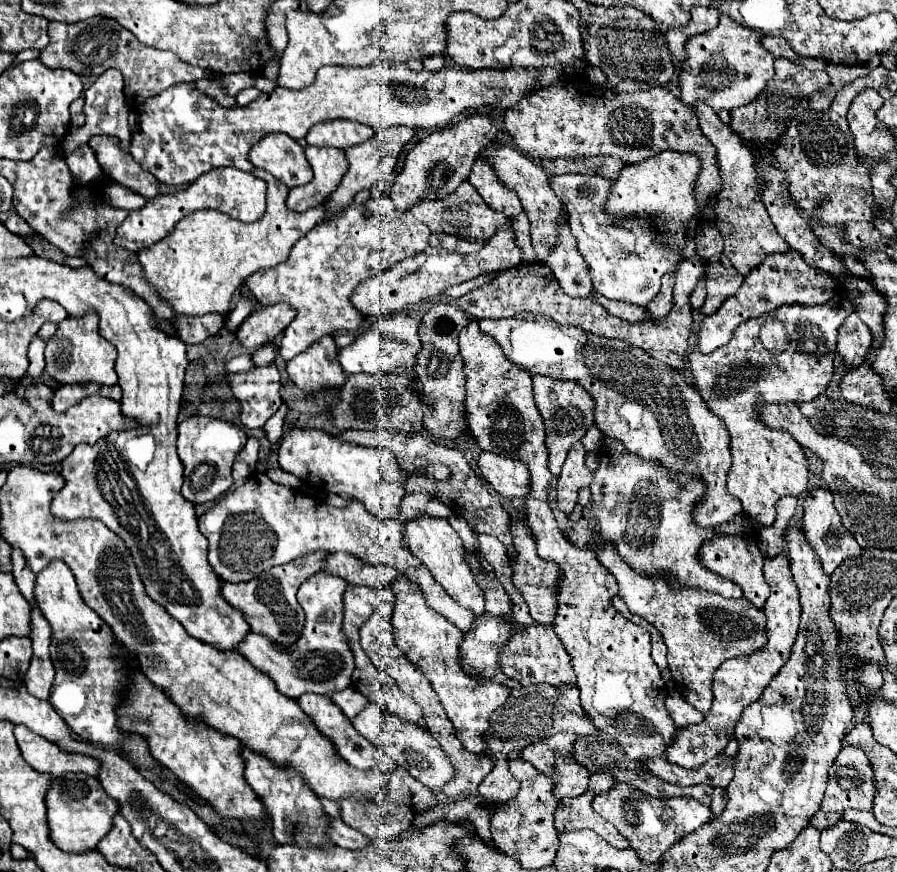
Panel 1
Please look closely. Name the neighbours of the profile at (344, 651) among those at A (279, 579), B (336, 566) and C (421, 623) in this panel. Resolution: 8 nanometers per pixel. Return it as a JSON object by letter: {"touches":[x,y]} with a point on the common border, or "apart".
{"A":{"touches":[303,623]},"B":{"touches":[336,575]},"C":"apart"}

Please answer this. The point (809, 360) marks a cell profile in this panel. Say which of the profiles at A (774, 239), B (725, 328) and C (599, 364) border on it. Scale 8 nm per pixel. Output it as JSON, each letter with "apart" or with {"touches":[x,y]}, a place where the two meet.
{"A":"apart","B":{"touches":[733,335]},"C":{"touches":[729,443]}}

